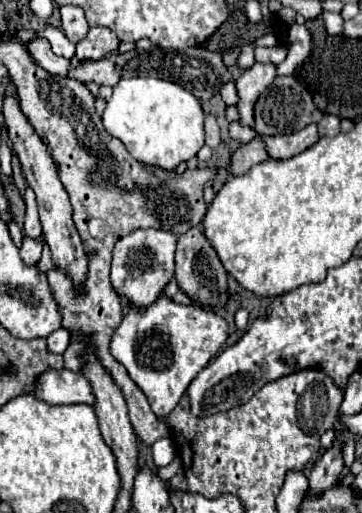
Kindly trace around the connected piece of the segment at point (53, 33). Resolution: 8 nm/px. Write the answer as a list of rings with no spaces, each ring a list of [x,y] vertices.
[[[47,27],[45,31],[41,31],[41,37],[47,37],[47,41],[53,47],[53,53],[65,59],[73,59],[75,57],[75,45],[65,37],[65,33],[61,29],[55,27]]]

